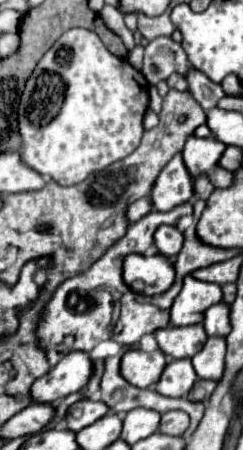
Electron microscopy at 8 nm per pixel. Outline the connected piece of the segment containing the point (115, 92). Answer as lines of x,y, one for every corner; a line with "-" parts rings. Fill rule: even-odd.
85,28
67,30
39,60
21,94
17,110
21,160
41,176
55,180
59,186
75,186
83,182
91,172
103,170
109,164
129,156
139,146
143,136
143,116
149,106
147,88
149,84
145,76
135,70
125,58
113,56
95,32
-
51,108
59,108
53,118

